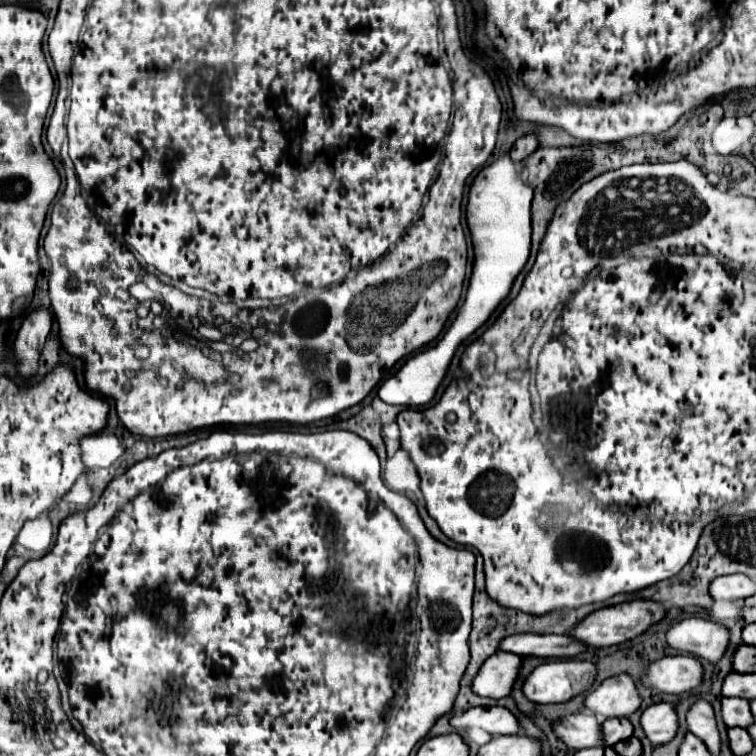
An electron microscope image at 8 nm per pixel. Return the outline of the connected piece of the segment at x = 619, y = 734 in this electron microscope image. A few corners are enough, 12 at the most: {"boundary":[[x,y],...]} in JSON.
{"boundary":[[627,718],[601,724],[603,746],[615,746],[633,736]]}

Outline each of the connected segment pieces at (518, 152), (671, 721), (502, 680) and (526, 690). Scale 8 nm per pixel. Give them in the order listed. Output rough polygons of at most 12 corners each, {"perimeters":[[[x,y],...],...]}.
{"perimeters":[[[525,134],[509,152],[511,160],[523,162],[539,148],[537,134]],[[651,704],[641,728],[653,746],[677,734],[673,704]],[[497,652],[481,666],[471,690],[483,698],[505,698],[521,658]],[[555,660],[523,682],[535,704],[567,702],[595,682],[595,664]]]}

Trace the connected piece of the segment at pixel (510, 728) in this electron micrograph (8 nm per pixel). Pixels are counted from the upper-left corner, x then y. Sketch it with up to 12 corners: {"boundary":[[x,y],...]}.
{"boundary":[[471,708],[451,716],[453,728],[477,726],[493,736],[519,734],[517,718],[501,708]]}

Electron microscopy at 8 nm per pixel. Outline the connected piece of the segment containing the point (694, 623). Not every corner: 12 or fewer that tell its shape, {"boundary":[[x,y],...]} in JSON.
{"boundary":[[703,618],[667,630],[667,644],[709,662],[721,660],[729,630]]}

